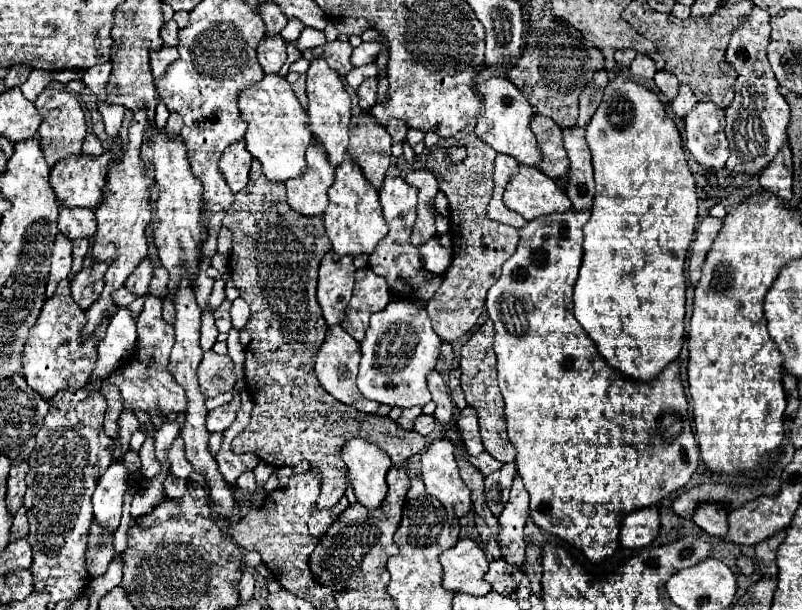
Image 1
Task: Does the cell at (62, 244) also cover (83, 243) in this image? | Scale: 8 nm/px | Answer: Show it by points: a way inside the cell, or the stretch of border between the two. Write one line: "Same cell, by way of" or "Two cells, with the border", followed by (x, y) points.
Two cells, with the border (67, 279), (73, 268), (72, 241)

